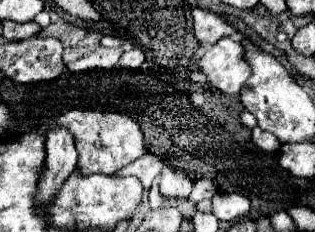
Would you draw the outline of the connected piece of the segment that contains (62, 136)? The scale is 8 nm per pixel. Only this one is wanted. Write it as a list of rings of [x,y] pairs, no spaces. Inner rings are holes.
[[[54,128],[46,134],[46,164],[44,164],[44,174],[38,184],[36,192],[36,202],[38,202],[38,212],[40,216],[48,216],[42,208],[48,204],[66,178],[74,172],[76,168],[76,148],[74,148],[74,138],[66,128]]]

